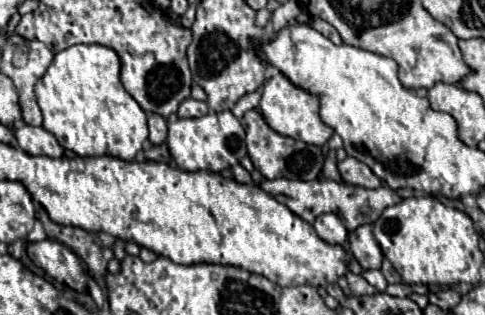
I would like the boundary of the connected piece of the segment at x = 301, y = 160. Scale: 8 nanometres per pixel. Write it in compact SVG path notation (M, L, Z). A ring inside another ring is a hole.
M254 108L242 116L242 126L246 130L246 148L248 156L254 164L254 168L268 180L274 178L288 178L288 180L314 180L320 176L322 166L324 166L324 152L318 146L282 136L274 132L266 120L262 118L260 110Z

